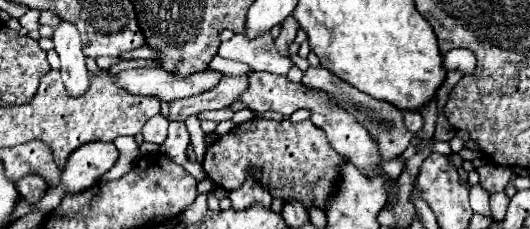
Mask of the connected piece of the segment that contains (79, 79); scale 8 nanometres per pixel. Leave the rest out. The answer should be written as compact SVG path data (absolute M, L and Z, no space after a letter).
M60 20L60 24L54 28L54 50L60 56L62 62L62 80L68 88L68 94L80 96L88 88L88 68L82 54L82 42L80 32L72 22Z

